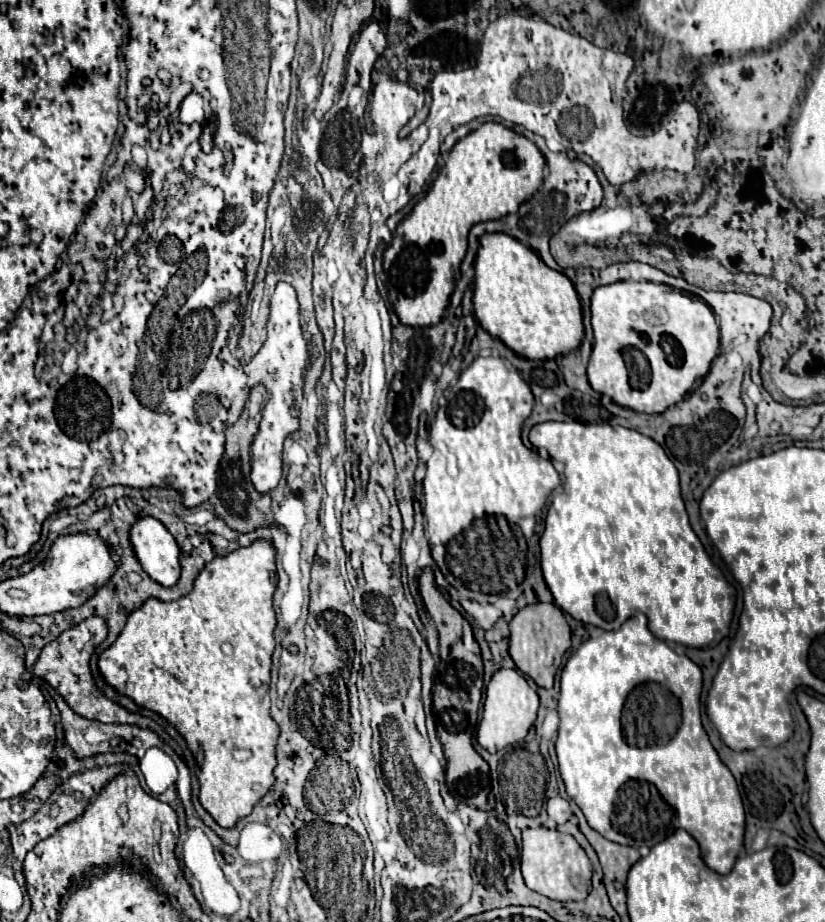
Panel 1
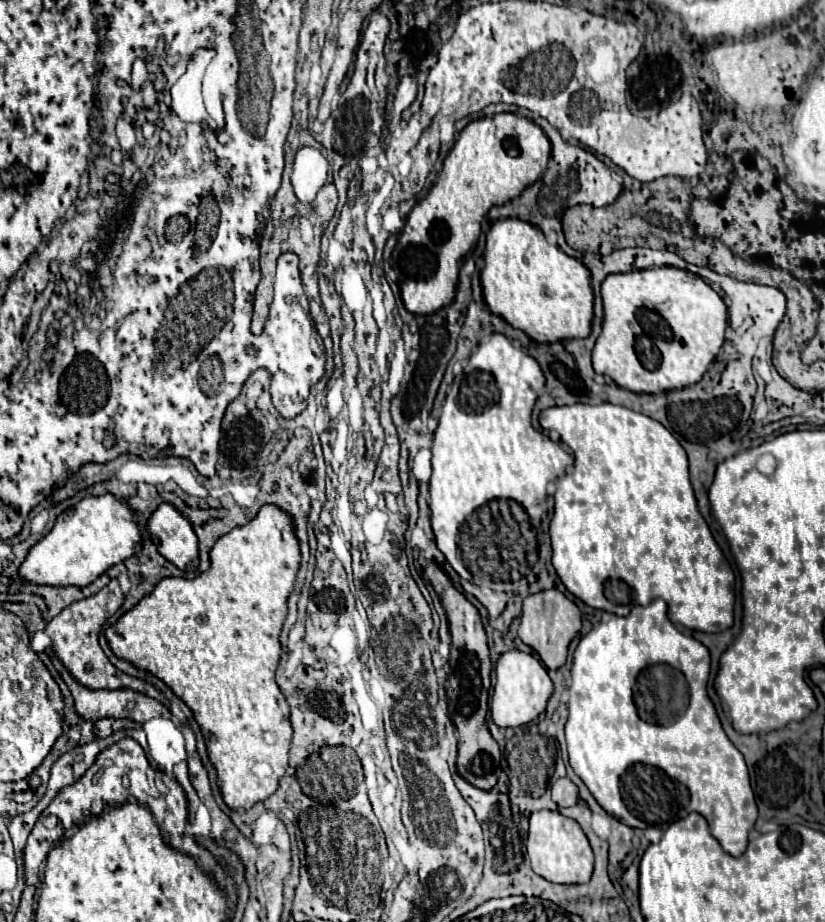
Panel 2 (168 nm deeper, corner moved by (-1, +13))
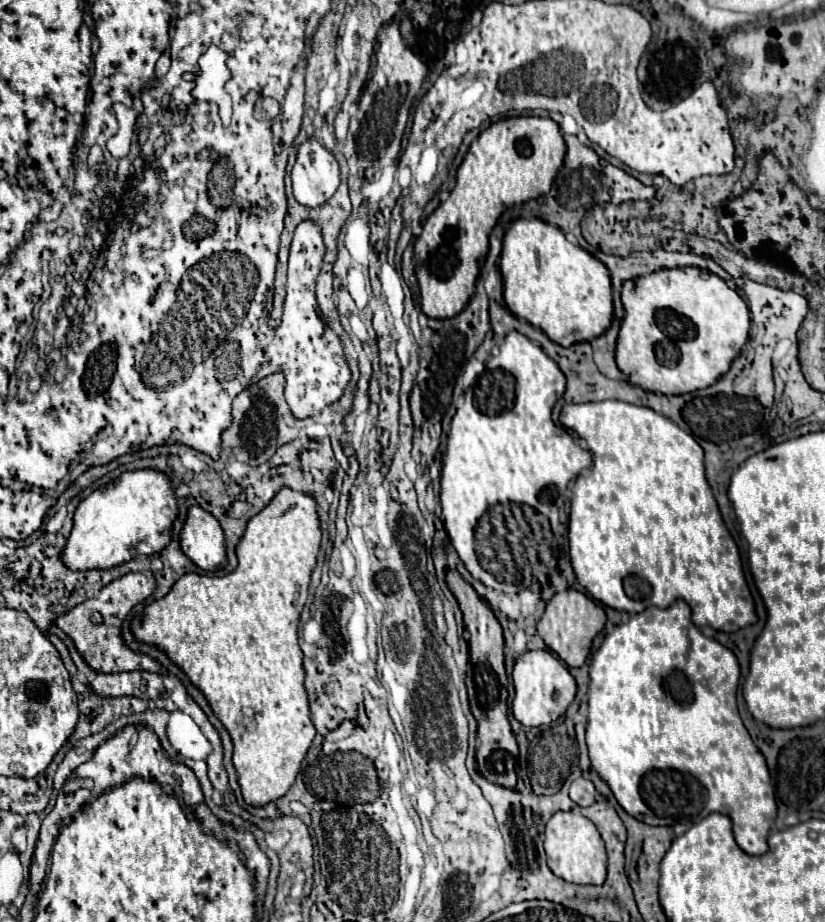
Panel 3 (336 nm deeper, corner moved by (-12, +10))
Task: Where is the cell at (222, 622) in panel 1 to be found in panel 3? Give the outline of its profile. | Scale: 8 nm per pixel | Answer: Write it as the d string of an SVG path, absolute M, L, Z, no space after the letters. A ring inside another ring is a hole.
M283 488L283 490L279 490L279 494L275 494L275 498L269 502L269 506L265 510L261 510L257 516L253 516L249 520L247 530L241 536L237 550L235 550L239 564L231 574L227 574L223 578L207 578L207 576L201 578L201 574L195 574L195 572L185 574L173 584L173 588L167 592L167 596L163 596L161 600L155 600L153 604L149 604L145 608L145 614L143 614L139 624L131 624L131 632L133 632L135 640L157 646L161 652L165 652L167 658L187 674L191 684L201 690L201 694L205 696L205 700L213 708L215 716L223 722L225 730L229 732L229 736L233 740L233 766L235 766L237 776L239 776L239 786L241 786L243 798L247 804L257 806L257 808L261 808L261 806L287 794L287 790L293 786L295 776L301 768L301 762L303 762L313 738L315 738L315 726L309 718L309 704L307 704L307 694L303 688L305 672L303 672L303 664L301 664L303 652L301 652L299 642L297 642L297 622L299 622L299 614L301 614L305 600L307 600L307 588L311 582L311 572L315 568L319 542L321 542L321 530L319 530L319 516L317 516L315 500L309 494L301 494L301 492L293 492L289 488Z

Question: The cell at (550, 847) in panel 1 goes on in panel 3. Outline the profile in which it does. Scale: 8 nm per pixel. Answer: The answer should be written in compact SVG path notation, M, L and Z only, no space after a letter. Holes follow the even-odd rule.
M557 812L545 826L545 852L547 852L547 866L549 870L563 878L565 882L573 884L603 884L607 872L607 854L605 844L591 820L583 814L571 812Z

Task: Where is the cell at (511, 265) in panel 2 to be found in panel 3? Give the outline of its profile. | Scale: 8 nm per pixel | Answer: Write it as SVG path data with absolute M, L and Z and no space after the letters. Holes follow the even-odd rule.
M515 220L503 236L499 270L507 308L543 330L555 344L585 342L609 328L613 316L609 270L589 252L571 244L557 226L543 220Z

